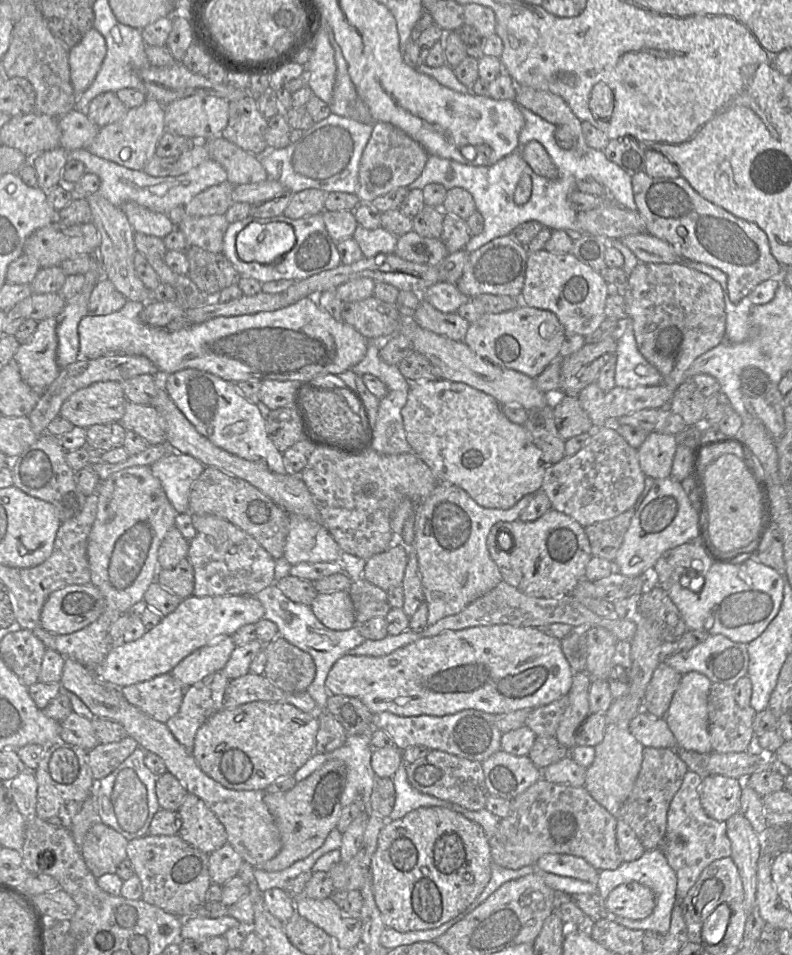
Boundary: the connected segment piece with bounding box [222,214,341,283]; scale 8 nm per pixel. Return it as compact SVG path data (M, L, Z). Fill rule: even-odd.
M315 214L298 219L291 219L283 215L271 218L248 216L243 220L230 223L223 238L222 254L232 263L242 277L253 278L260 283L282 279L303 280L324 271L331 270L341 264L338 249L326 229L322 214ZM273 222L286 223L292 226L296 236L296 242L293 248L289 252L277 257L269 265L244 262L241 260L235 250L235 242L238 234L251 223L268 224Z

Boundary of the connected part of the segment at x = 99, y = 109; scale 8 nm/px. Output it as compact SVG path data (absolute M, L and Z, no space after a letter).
M111 91L103 92L93 98L87 109L87 116L99 128L121 119L128 108Z

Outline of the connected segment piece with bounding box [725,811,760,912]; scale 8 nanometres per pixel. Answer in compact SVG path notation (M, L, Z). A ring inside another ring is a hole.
M740 811L726 822L726 833L731 843L731 856L743 884L745 909L755 906L757 890L757 863L760 857L759 835Z

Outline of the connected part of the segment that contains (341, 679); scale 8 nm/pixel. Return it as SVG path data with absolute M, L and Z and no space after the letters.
M497 624L445 630L380 657L347 653L331 667L325 687L332 695L358 698L373 714L390 712L399 716L444 716L465 709L502 714L519 709L532 710L567 695L573 674L560 639L542 632L538 627Z

